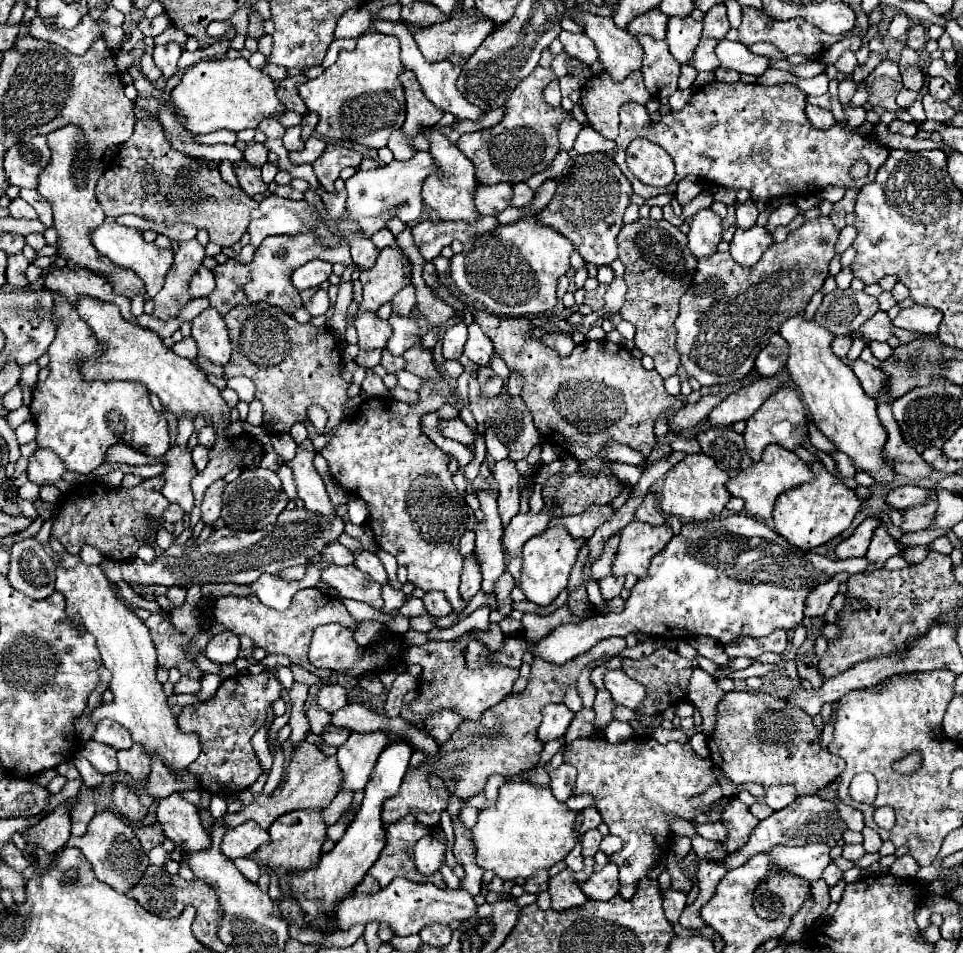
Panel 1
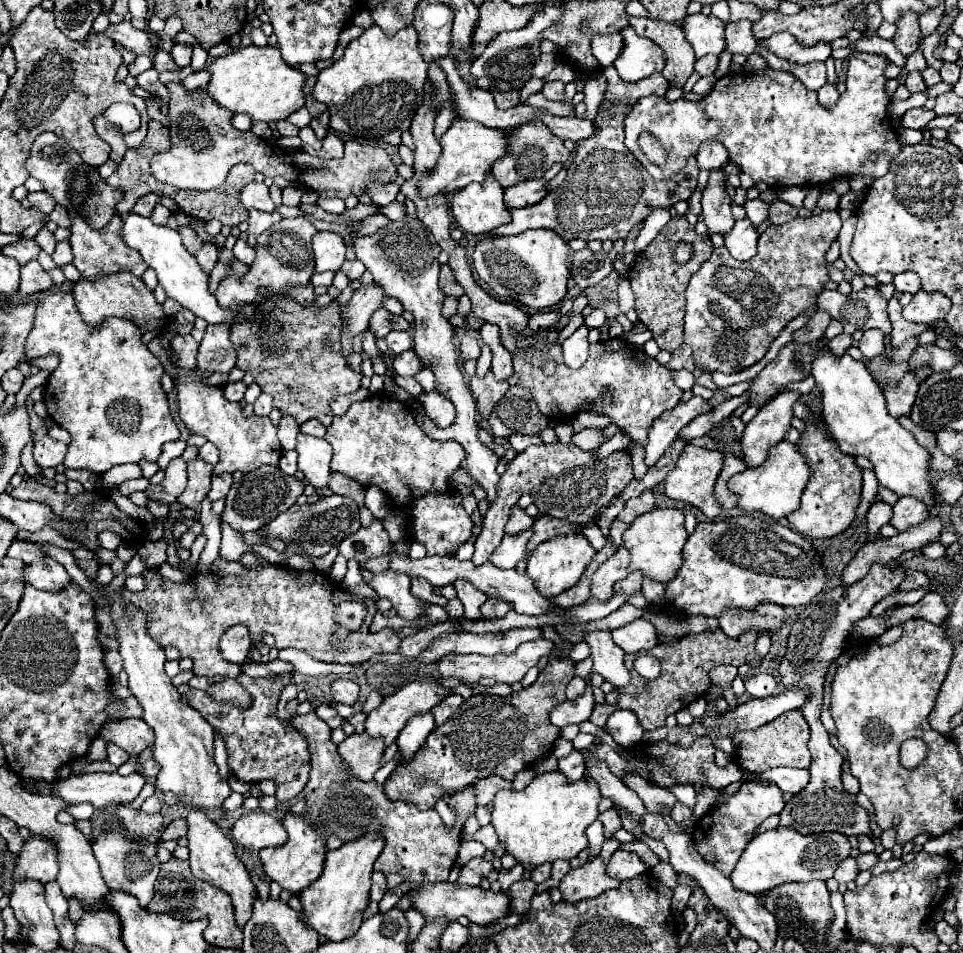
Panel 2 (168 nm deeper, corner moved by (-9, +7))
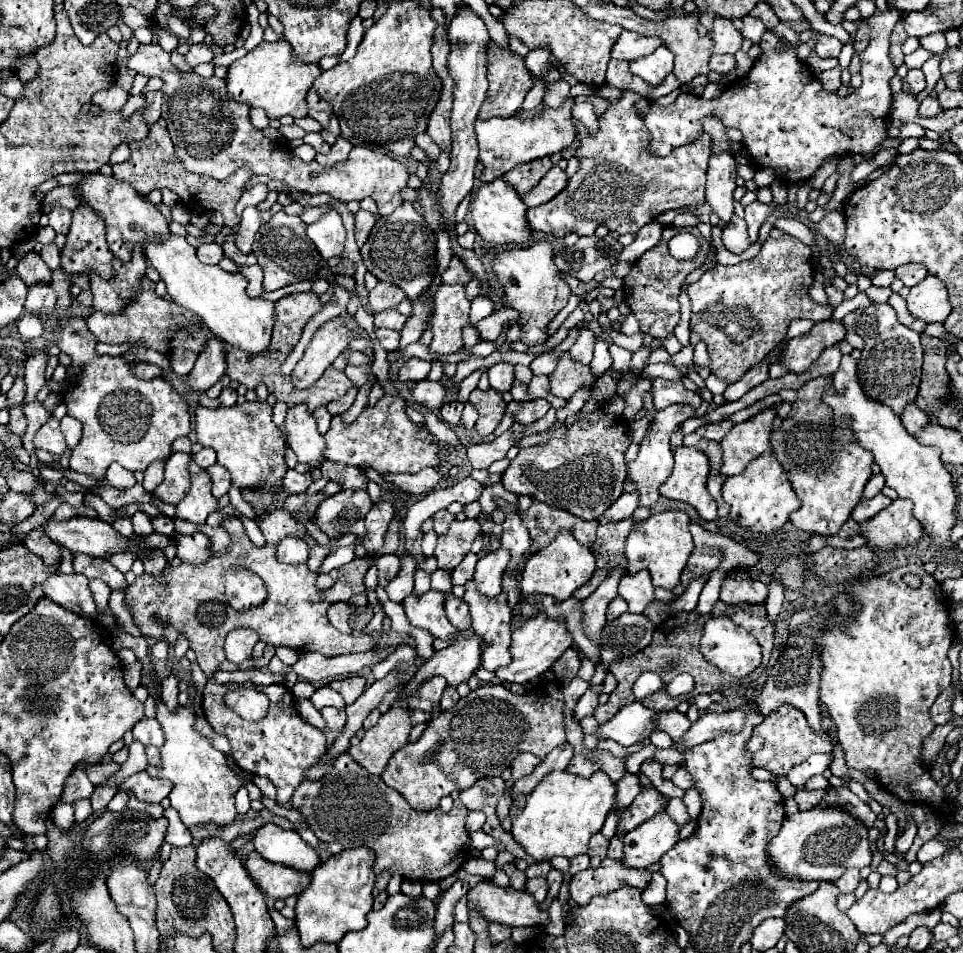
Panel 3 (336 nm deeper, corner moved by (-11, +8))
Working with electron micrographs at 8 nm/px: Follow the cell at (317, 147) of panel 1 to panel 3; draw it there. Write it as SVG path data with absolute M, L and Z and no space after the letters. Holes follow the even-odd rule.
M338 136L328 154L316 154L316 162L322 164L322 166L334 166L336 162L346 160L348 154L350 154L350 150L352 150L352 144L346 138Z

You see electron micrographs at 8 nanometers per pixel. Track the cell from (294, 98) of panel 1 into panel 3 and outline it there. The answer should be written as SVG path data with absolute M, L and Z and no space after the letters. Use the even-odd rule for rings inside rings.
M314 88L308 90L306 102L308 102L308 116L314 118L314 120L318 120L322 126L326 126L330 114L332 114L332 106L326 100L320 100Z

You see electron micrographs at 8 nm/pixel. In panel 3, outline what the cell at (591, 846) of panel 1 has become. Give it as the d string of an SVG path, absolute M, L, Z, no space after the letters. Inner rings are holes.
M600 832L594 834L590 838L590 848L588 848L588 856L590 856L590 862L594 868L598 868L598 864L606 858L606 850L608 850L608 838L602 836Z

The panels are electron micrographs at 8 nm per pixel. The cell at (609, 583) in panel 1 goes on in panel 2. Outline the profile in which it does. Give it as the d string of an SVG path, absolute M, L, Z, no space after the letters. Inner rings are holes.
M632 571L626 579L618 581L614 585L616 593L624 593L624 595L634 595L638 591L642 591L642 573L640 571Z

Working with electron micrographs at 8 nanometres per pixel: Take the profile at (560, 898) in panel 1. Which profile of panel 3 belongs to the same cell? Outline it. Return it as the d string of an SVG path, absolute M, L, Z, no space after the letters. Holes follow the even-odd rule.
M604 858L602 864L594 870L582 870L572 876L570 880L570 898L584 906L590 902L592 896L608 894L612 890L618 890L622 886L634 886L644 890L650 880L650 872L622 868L622 862L616 862L612 858Z

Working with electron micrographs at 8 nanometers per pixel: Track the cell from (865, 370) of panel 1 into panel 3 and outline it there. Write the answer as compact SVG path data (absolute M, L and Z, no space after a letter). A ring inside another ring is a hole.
M908 402L908 404L904 406L904 410L902 410L902 414L900 414L900 420L902 420L904 428L908 430L908 434L912 434L912 436L930 424L928 416L926 416L914 402Z

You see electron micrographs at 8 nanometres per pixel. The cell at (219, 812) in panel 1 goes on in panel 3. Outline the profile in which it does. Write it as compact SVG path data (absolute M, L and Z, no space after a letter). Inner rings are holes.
M240 786L240 790L236 792L236 810L238 814L246 814L250 810L250 798L246 786Z

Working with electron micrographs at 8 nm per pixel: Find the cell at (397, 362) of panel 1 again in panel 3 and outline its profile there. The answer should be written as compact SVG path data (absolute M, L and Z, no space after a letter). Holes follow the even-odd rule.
M410 358L400 366L398 374L400 374L402 382L420 382L420 380L424 380L428 376L430 368L432 368L430 362L420 360L420 358Z

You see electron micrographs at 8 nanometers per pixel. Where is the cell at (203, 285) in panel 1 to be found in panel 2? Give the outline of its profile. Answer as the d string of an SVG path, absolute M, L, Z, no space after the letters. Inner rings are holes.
M206 243L206 245L200 249L200 253L196 253L196 261L198 261L198 265L200 265L206 273L210 273L210 271L214 269L216 261L218 261L218 249L216 249L212 243Z

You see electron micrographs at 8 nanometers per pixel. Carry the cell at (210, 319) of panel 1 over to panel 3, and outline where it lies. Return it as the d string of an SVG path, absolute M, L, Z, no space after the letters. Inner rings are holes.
M212 334L206 342L204 350L198 354L196 366L188 376L188 386L198 392L206 392L226 374L226 356L224 356L224 342Z

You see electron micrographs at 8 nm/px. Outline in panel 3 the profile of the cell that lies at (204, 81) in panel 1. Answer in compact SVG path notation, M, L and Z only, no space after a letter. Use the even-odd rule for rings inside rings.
M284 40L262 42L250 50L244 58L232 62L226 74L226 88L232 100L238 104L248 104L250 108L262 108L268 118L280 118L290 114L292 118L304 118L308 112L306 92L312 82L322 74L318 64L298 64L292 60L290 46Z

